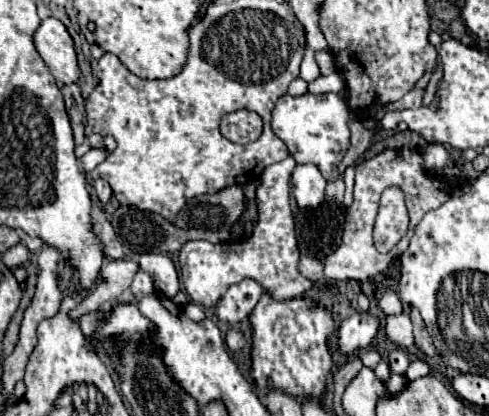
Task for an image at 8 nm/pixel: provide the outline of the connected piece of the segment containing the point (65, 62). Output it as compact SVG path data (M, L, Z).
M56 17L44 19L34 33L34 45L56 81L64 85L76 83L80 75L76 51L72 37L68 35L62 21L58 21Z

